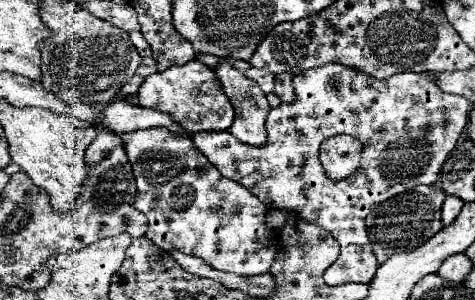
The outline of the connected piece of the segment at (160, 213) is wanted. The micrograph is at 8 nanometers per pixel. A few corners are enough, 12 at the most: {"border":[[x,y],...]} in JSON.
{"border":[[122,134],[146,238],[268,272],[268,208],[188,134]]}

